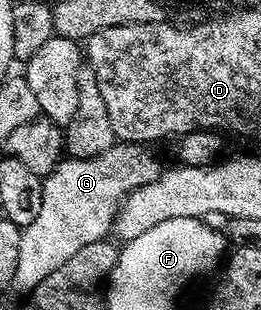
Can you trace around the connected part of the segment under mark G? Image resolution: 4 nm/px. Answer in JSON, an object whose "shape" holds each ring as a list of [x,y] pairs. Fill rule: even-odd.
{"shape":[[[117,141],[116,145],[106,148],[106,152],[93,158],[65,157],[50,173],[43,175],[42,208],[38,216],[20,232],[16,278],[32,278],[33,283],[41,282],[50,276],[50,272],[54,272],[54,268],[62,268],[62,264],[66,264],[74,252],[86,248],[86,244],[107,239],[112,222],[116,219],[116,211],[128,193],[139,186],[150,184],[162,173],[159,160],[148,150],[151,149],[144,144]]]}

